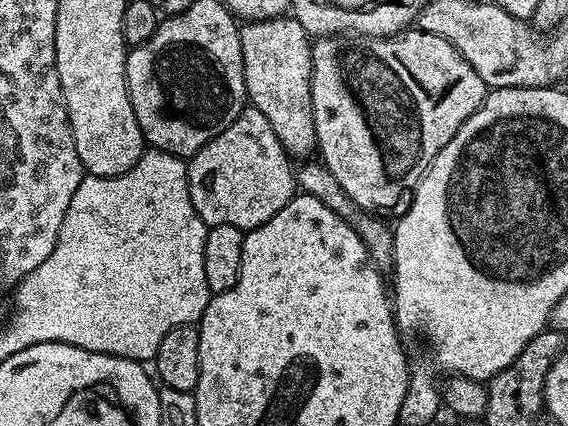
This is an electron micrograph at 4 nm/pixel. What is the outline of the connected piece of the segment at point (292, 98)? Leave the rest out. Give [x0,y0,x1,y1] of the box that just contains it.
[239,16,316,160]

